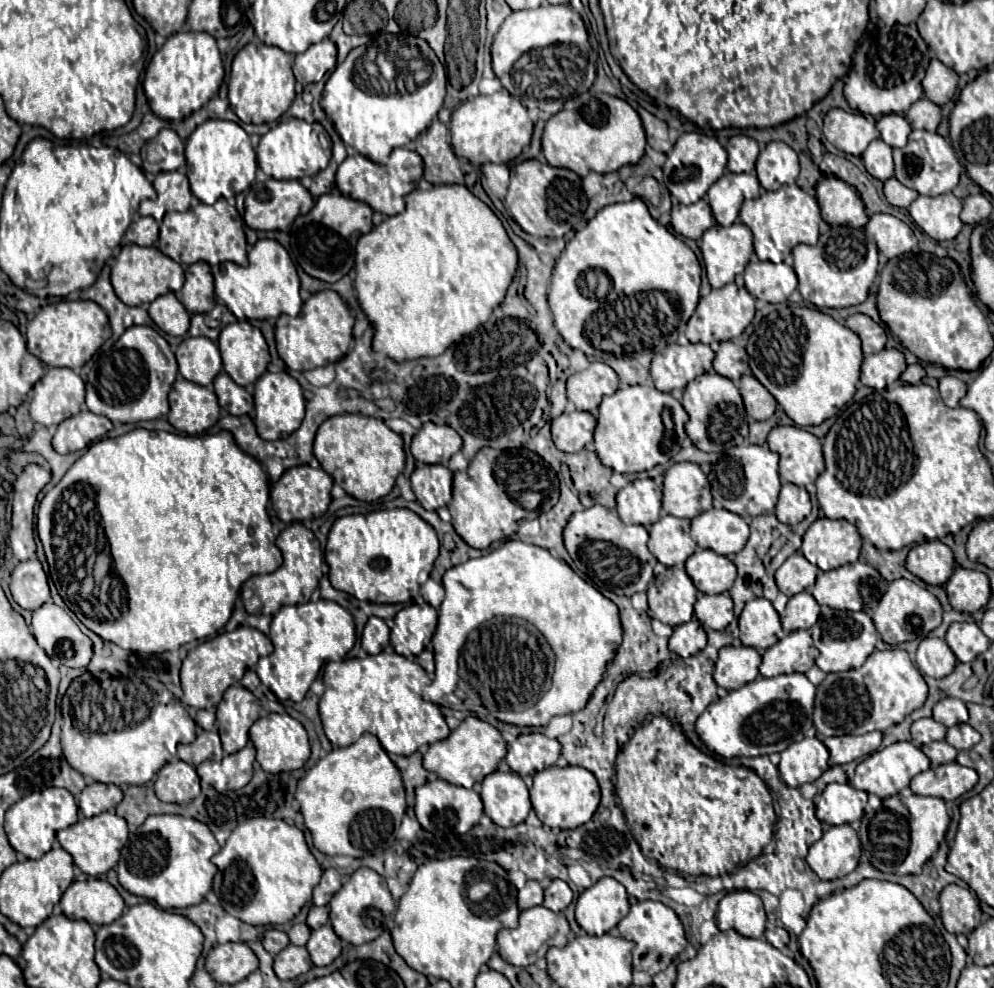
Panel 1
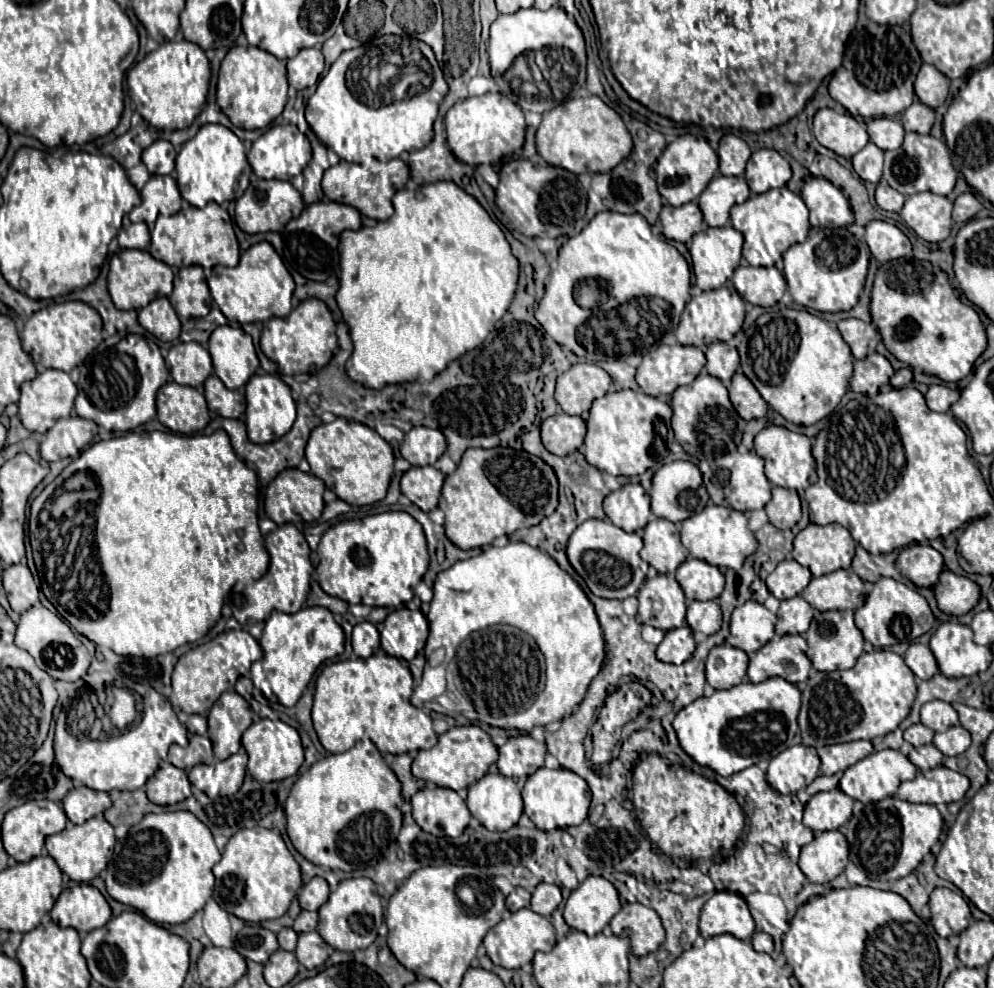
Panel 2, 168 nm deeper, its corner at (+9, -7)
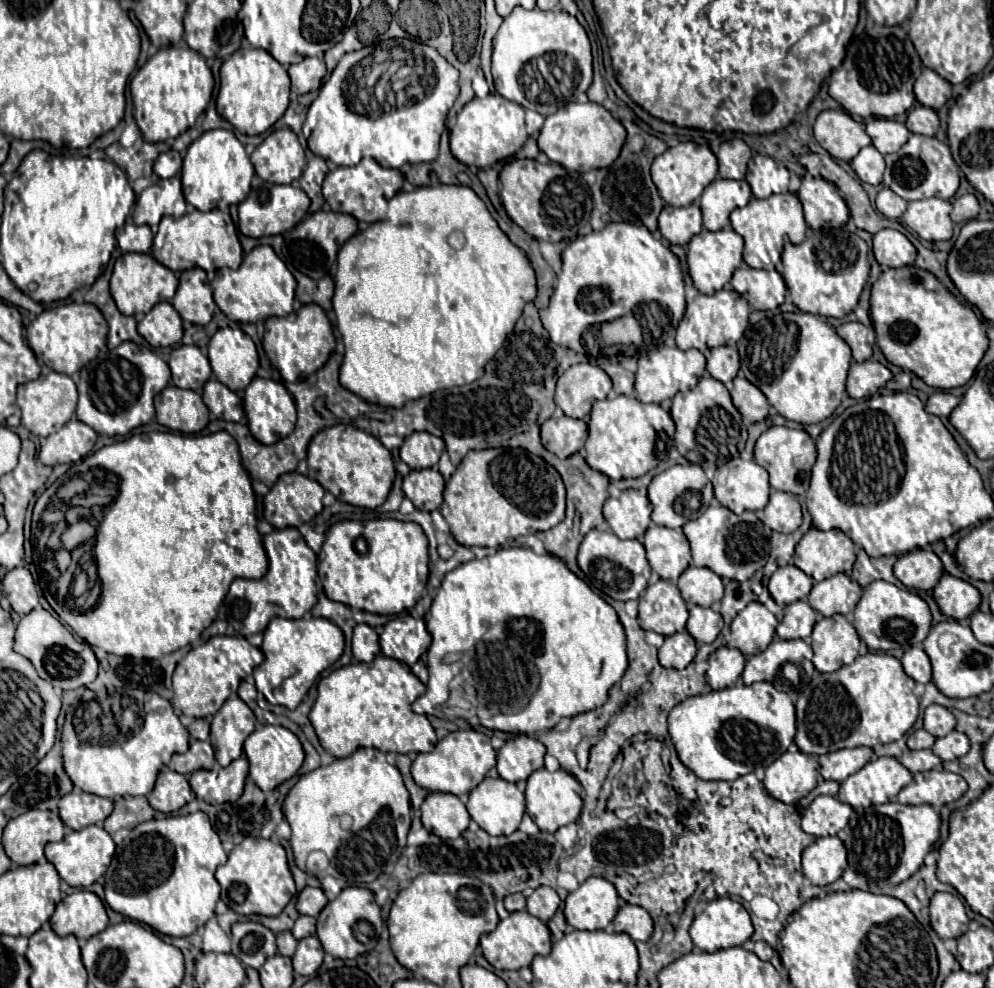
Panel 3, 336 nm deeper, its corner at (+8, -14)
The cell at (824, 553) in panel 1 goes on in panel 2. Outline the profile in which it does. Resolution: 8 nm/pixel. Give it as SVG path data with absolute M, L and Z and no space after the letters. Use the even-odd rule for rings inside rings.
M810 523L796 535L792 557L808 567L814 577L820 577L836 569L848 569L854 549L856 541L846 527L838 523L826 527Z

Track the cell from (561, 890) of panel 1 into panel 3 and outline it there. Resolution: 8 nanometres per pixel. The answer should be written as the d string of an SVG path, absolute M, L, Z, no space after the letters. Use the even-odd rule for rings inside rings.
M539 886L529 898L527 898L527 912L533 914L535 918L549 922L555 914L555 910L559 908L561 900L557 896L557 892L549 886Z

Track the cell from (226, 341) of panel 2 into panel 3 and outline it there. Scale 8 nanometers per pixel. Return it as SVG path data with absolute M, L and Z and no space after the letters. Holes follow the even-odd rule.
M239 328L215 332L209 342L209 362L217 380L233 392L245 390L259 368L255 342Z

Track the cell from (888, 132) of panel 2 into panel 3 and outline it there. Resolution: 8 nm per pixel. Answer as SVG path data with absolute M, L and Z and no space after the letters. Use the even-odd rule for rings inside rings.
M875 118L867 122L867 134L873 140L873 146L881 154L891 154L897 152L909 138L909 130L905 124L895 122L895 120L885 120L885 118Z

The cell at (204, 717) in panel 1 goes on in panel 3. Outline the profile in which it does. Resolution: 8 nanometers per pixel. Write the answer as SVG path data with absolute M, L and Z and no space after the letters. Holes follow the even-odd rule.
M207 718L193 720L193 724L189 726L189 734L197 740L209 740L209 720Z

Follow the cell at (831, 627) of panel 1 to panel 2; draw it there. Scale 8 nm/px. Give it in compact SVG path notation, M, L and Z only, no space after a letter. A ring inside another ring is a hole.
M816 611L810 629L806 631L806 641L808 641L808 651L806 655L810 657L812 665L818 671L836 671L836 669L850 669L860 653L864 651L864 639L862 631L854 625L854 613L852 611Z

